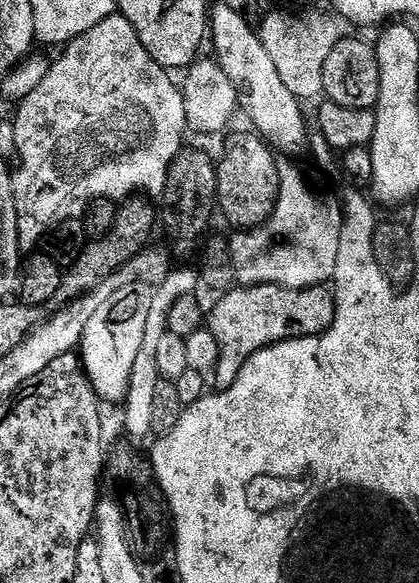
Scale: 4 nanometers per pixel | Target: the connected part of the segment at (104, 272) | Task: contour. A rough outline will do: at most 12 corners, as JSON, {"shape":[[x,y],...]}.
{"shape":[[130,197],[63,274],[58,299],[90,292],[151,246],[160,215]]}

